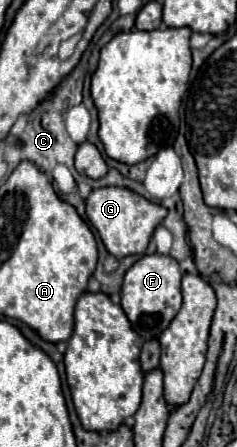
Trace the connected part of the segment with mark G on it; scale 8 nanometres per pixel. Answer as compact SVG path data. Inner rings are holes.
M105 186L97 188L87 196L87 218L99 232L105 248L111 256L129 256L129 254L145 254L147 244L151 240L153 230L163 222L167 210L161 204L153 204L141 194L135 194L123 186Z

